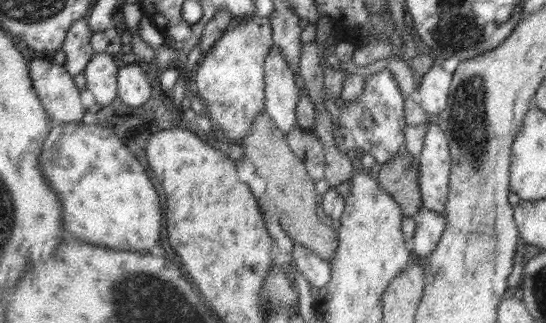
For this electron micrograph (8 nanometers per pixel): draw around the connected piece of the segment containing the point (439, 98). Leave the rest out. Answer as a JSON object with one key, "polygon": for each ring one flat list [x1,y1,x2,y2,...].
{"polygon":[[439,62,432,65,421,77,416,99,427,114,437,115,446,110,452,79,453,74,444,71]]}

